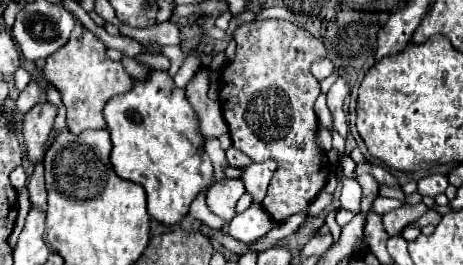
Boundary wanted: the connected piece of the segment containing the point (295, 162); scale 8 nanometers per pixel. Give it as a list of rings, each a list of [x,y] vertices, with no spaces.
[[[252,20],[244,22],[234,30],[236,56],[230,64],[220,70],[220,104],[224,118],[230,128],[232,146],[248,154],[254,162],[276,160],[278,168],[270,180],[268,194],[262,202],[264,210],[276,220],[284,222],[292,214],[308,212],[310,202],[324,188],[328,174],[332,172],[328,158],[316,148],[318,118],[314,102],[320,96],[320,82],[312,76],[310,66],[316,60],[326,58],[326,48],[320,38],[312,36],[306,28],[286,20]]]

